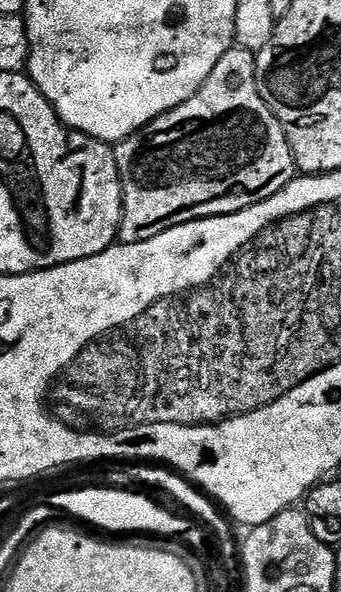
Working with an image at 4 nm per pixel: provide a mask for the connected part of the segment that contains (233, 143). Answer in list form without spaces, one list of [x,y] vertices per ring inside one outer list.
[[[236,46],[229,48],[215,62],[215,70],[211,70],[207,82],[187,102],[155,118],[113,148],[123,190],[120,243],[147,242],[147,238],[155,238],[155,234],[163,234],[163,230],[180,224],[247,210],[279,194],[298,175],[287,134],[259,94],[256,69],[254,52]]]

